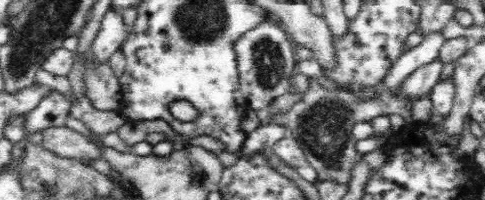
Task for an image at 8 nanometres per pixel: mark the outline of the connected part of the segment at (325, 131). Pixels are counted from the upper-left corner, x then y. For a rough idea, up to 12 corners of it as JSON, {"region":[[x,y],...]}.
{"region":[[317,79],[283,118],[320,180],[348,184],[355,123],[409,116],[384,92],[359,102]]}

